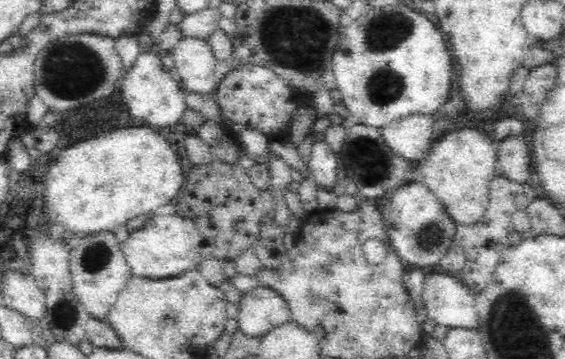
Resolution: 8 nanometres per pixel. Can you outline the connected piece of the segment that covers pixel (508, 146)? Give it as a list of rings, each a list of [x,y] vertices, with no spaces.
[[[507,136],[496,145],[498,173],[515,183],[530,183],[531,157],[533,150],[521,136]]]

